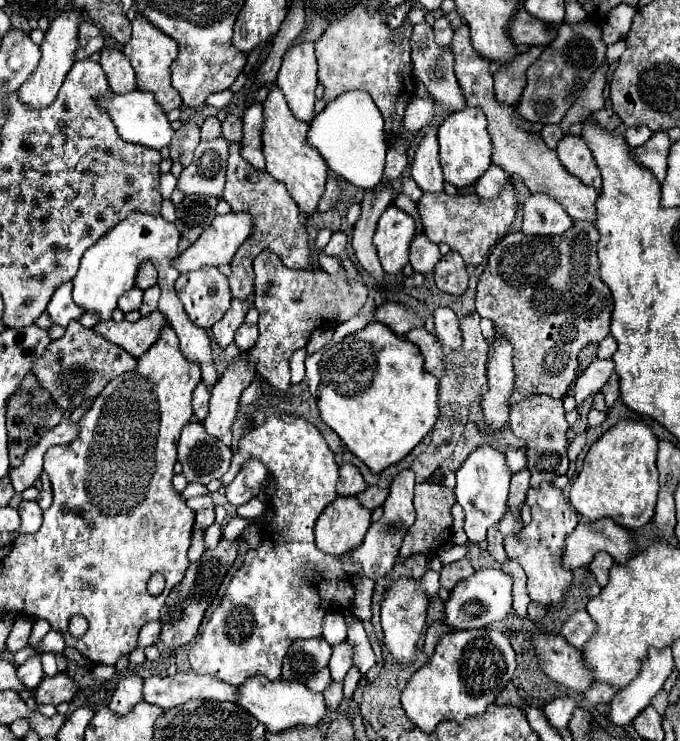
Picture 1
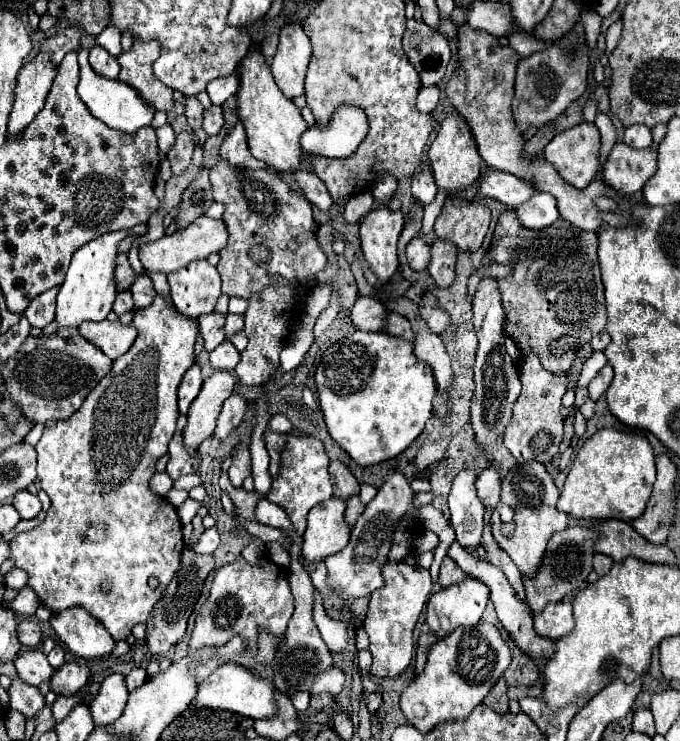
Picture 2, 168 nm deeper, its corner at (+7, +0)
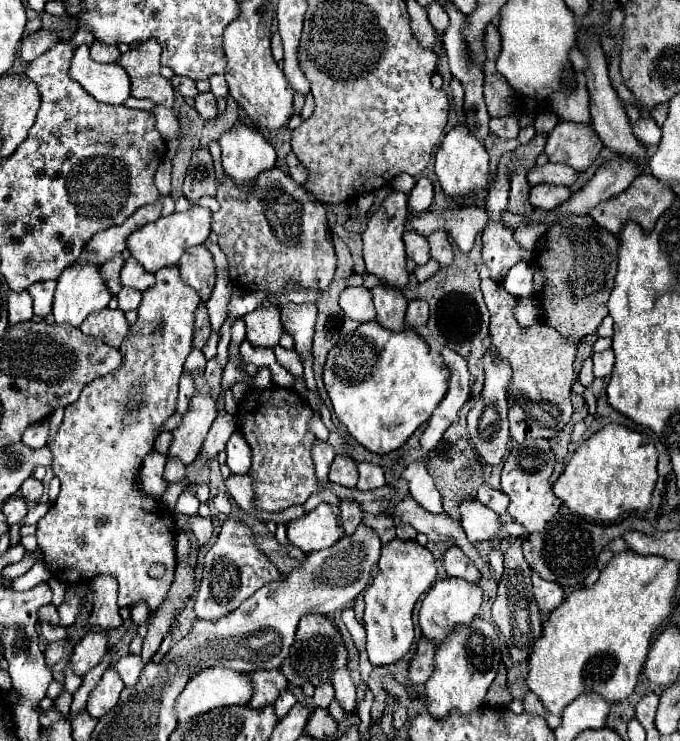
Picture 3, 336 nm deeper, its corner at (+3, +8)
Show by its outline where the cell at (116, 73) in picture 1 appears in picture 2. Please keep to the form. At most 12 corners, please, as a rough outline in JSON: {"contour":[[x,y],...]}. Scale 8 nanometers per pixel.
{"contour":[[95,45],[89,63],[97,75],[117,79],[117,57]]}

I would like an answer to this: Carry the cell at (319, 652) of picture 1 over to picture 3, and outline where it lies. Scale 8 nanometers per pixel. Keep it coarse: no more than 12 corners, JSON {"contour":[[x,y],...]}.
{"contour":[[323,615],[299,621],[281,665],[291,685],[345,667],[341,633]]}

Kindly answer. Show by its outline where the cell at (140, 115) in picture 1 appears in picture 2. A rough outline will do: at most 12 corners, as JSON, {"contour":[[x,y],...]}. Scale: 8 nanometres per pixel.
{"contour":[[79,51],[79,93],[91,115],[135,133],[153,107],[117,79],[91,71]]}

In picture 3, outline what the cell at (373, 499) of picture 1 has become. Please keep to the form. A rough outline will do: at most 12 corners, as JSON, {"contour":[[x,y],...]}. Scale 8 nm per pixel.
{"contour":[[341,501],[341,525],[351,535],[363,519],[361,505]]}

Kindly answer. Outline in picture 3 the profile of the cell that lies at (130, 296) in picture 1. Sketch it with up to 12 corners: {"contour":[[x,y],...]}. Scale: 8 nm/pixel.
{"contour":[[123,287],[117,295],[119,309],[137,309],[141,291]]}

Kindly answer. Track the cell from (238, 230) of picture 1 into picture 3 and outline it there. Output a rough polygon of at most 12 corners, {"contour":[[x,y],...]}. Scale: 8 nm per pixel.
{"contour":[[193,205],[129,235],[149,271],[179,263],[211,233],[211,211]]}

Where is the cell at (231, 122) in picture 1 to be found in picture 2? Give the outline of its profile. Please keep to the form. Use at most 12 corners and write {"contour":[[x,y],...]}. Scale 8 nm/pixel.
{"contour":[[217,105],[205,109],[203,129],[217,135],[223,127],[223,111]]}

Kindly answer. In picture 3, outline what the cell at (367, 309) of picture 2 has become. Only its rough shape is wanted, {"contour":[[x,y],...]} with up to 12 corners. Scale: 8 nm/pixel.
{"contour":[[347,287],[339,299],[343,313],[359,323],[373,321],[373,295]]}

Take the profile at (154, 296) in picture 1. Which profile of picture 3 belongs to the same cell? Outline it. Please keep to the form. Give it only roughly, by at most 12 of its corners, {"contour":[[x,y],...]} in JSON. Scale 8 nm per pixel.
{"contour":[[133,257],[125,261],[121,283],[145,291],[155,275],[145,271]]}

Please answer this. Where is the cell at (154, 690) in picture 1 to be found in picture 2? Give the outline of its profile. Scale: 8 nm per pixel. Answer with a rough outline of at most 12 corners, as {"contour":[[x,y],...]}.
{"contour":[[133,667],[125,675],[127,689],[141,687],[147,673],[143,667]]}

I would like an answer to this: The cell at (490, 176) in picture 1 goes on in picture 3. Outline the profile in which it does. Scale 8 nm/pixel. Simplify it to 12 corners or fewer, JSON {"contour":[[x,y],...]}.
{"contour":[[563,163],[531,167],[529,185],[573,185],[579,173]]}

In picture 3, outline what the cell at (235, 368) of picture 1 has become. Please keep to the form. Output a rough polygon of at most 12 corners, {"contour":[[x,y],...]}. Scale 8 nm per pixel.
{"contour":[[197,393],[173,431],[171,457],[185,465],[201,451],[217,399]]}

